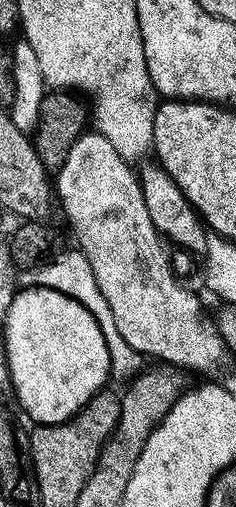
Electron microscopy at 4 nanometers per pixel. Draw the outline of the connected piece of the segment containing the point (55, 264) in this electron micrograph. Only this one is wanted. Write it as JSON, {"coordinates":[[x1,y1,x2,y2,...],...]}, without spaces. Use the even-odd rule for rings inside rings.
{"coordinates":[[79,250,68,252,65,256,58,256,49,259,38,268,25,271,23,283,28,286,58,290,62,294,74,297,82,306,86,306,86,310,90,310,90,314,94,314,98,326,104,331,108,353,112,359,111,379,113,381,124,380,123,382,135,380,141,369,145,367,145,357,138,350,134,350,134,346,130,346,130,342,126,342,126,338,122,338,122,333,118,331,118,326,114,323,114,313,106,303,106,298,102,298,102,290,98,290,98,282,94,278,94,270,90,270,90,262]]}

